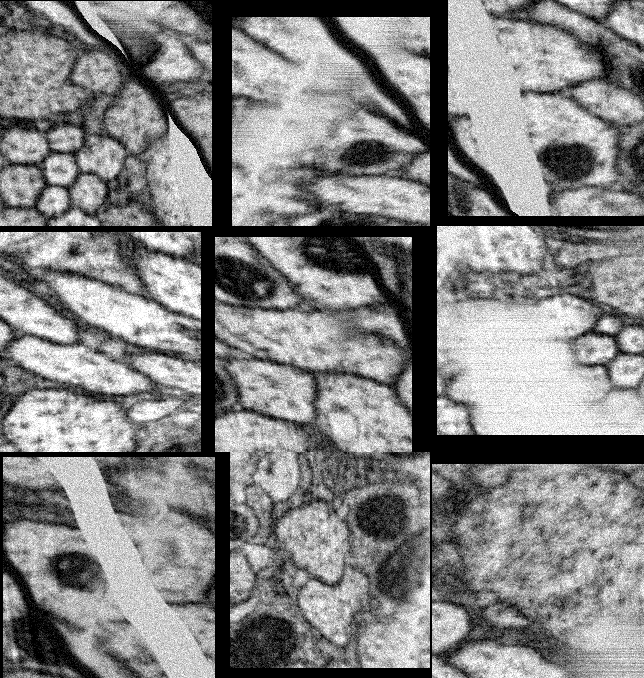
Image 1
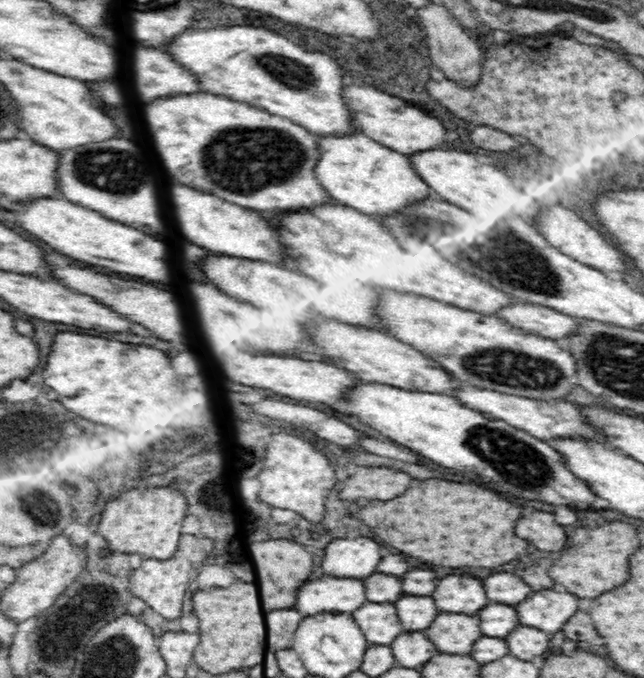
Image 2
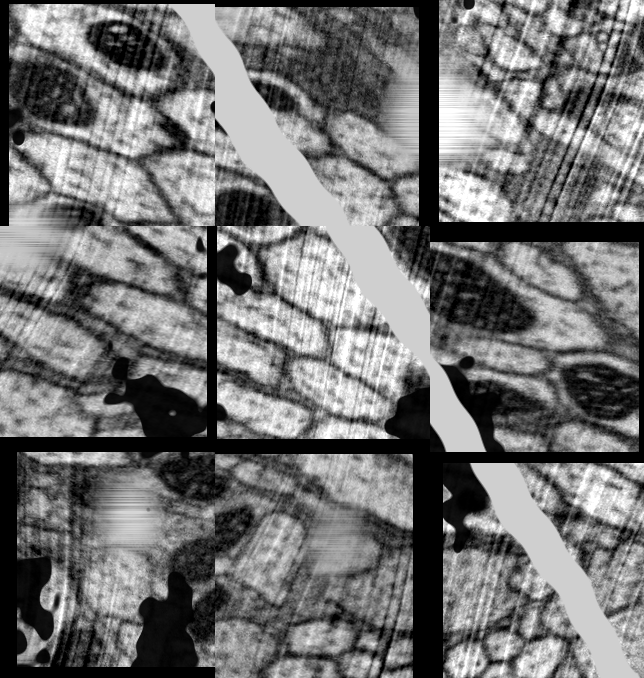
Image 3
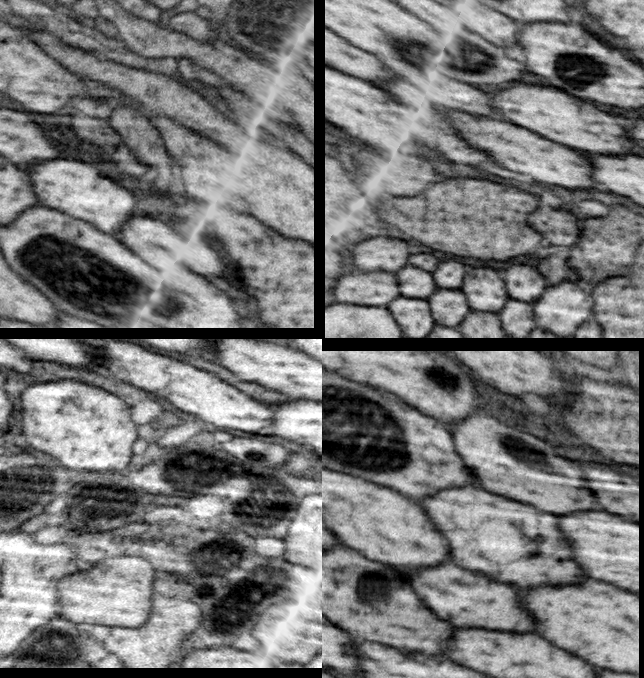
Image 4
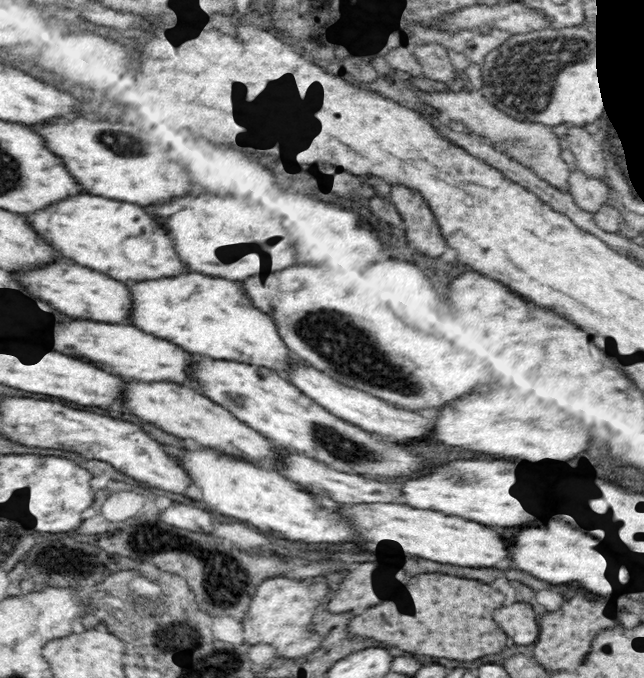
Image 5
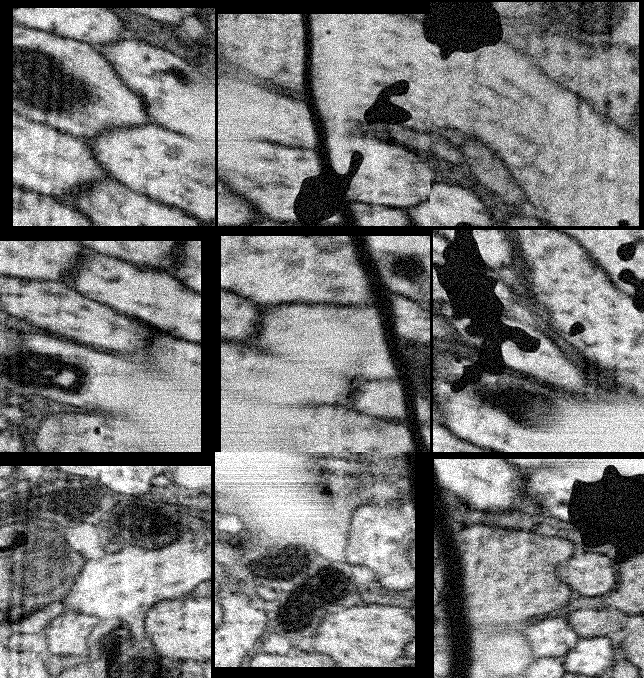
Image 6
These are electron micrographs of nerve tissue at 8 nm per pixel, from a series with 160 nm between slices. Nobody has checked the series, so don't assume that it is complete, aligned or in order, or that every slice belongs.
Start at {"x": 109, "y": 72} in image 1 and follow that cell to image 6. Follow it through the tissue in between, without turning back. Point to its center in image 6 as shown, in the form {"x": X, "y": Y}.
{"x": 593, "y": 575}

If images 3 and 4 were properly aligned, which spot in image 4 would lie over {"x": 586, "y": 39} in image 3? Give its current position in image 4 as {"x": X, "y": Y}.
{"x": 205, "y": 14}

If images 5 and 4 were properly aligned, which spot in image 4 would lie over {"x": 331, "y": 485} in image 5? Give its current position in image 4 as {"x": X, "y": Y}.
{"x": 393, "y": 86}

